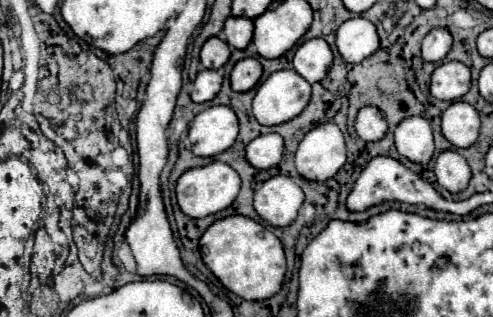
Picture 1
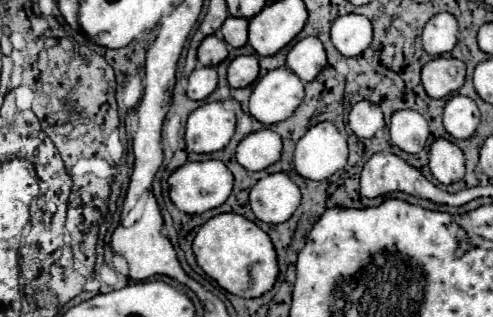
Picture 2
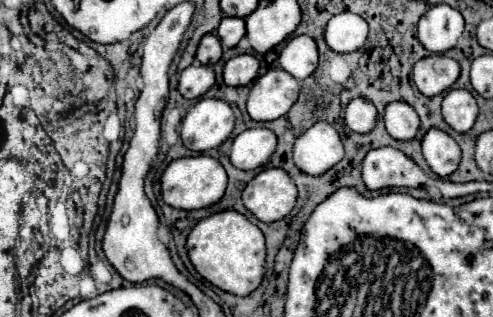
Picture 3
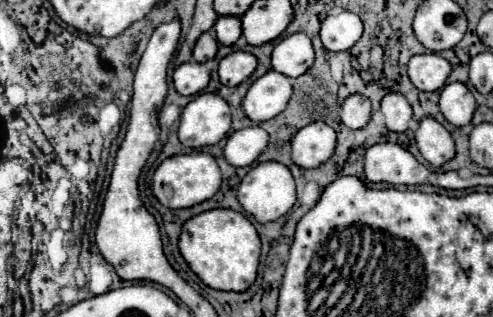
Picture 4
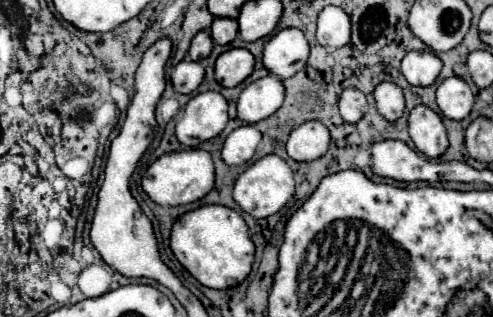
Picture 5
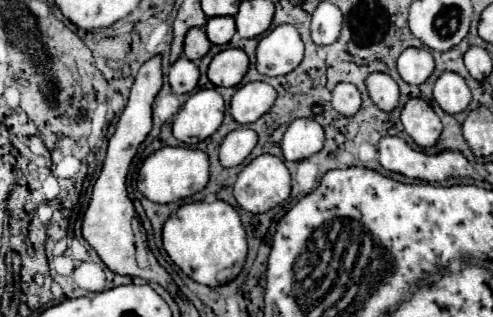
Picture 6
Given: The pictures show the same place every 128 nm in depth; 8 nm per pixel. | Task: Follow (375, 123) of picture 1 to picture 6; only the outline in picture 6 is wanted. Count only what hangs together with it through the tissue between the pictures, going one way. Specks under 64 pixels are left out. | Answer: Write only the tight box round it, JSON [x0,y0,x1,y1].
[332,82,362,116]

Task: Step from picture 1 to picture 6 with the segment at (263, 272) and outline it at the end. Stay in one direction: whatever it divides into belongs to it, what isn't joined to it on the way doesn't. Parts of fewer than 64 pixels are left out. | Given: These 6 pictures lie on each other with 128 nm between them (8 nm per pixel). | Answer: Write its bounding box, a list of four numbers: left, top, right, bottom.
[162,200,246,286]

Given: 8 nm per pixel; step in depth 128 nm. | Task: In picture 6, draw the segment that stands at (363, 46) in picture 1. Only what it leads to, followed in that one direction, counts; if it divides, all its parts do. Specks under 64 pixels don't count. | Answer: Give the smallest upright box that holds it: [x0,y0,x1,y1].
[312,2,342,46]

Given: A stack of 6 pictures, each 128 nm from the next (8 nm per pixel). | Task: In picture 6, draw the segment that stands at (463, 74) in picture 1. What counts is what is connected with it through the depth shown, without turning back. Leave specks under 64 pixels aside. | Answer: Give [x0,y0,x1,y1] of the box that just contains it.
[398,48,434,84]

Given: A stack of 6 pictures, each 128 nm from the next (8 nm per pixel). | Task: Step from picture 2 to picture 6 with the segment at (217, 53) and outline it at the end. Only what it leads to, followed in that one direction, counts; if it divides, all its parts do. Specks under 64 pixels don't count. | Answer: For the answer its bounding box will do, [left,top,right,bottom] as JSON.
[184,28,210,60]

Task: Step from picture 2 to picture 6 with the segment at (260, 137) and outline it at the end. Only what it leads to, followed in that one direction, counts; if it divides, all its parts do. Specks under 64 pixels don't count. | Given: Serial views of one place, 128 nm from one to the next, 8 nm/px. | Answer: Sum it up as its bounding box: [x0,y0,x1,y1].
[220,128,258,168]

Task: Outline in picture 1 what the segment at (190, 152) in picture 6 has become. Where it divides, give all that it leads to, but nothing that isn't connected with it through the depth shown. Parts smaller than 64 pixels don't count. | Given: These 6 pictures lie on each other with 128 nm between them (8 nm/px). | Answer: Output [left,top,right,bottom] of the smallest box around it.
[176,162,240,218]

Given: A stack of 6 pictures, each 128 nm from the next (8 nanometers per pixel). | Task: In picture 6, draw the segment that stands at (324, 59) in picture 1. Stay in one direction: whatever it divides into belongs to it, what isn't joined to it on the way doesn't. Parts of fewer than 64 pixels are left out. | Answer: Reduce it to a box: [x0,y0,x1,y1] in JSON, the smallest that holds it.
[256,24,304,76]

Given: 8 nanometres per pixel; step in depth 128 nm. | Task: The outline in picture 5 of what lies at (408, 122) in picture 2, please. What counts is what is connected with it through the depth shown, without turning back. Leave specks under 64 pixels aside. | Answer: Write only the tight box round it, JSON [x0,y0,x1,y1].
[374,84,404,122]

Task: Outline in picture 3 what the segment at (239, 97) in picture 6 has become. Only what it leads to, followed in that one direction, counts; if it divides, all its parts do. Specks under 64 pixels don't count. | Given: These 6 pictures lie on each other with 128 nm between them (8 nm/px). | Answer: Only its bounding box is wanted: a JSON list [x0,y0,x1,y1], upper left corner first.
[246,68,300,122]

